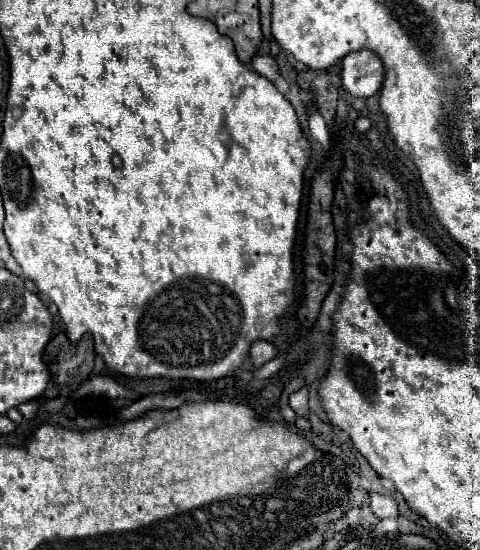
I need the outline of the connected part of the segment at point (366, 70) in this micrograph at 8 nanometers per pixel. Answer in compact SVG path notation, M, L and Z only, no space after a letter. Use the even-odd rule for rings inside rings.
M357 50L343 60L343 88L351 96L369 98L381 90L385 66L381 58L371 50Z

